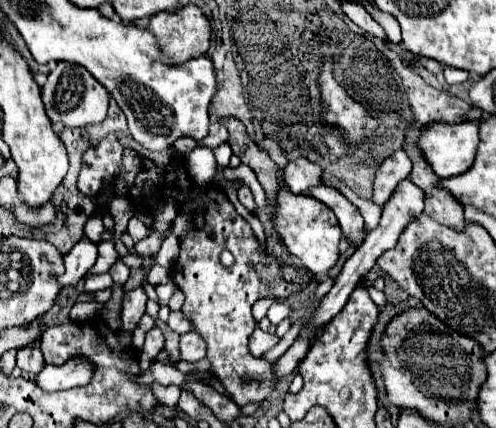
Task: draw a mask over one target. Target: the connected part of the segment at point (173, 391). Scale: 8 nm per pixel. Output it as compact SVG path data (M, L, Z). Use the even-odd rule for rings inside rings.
M152 383L152 387L154 387L156 397L158 397L166 407L176 409L176 403L178 403L178 397L180 397L180 389L178 389L176 385L164 387L164 385L158 385L158 383Z

